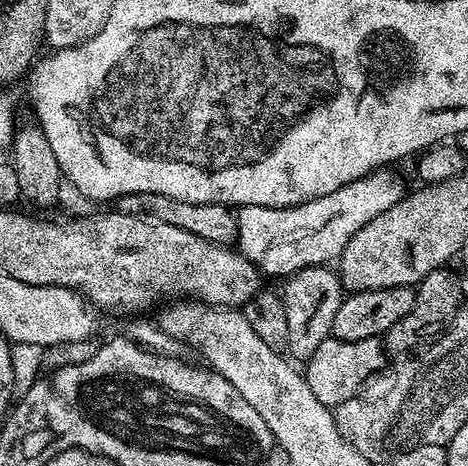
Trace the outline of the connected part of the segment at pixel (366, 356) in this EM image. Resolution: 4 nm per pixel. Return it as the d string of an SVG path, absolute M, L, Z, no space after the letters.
M333 337L320 341L316 353L305 360L304 374L308 381L308 389L320 401L320 405L336 409L344 401L348 401L366 386L371 375L377 375L387 366L388 352L381 338L364 341L340 341Z

